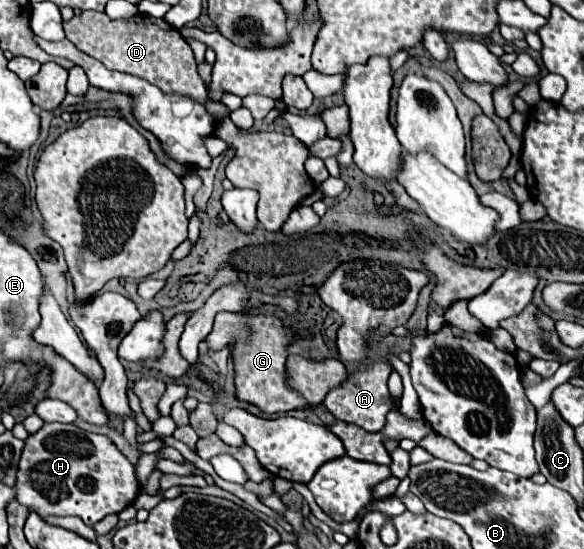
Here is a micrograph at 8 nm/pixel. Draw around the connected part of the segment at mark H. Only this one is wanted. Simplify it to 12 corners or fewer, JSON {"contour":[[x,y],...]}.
{"contour":[[44,424],[26,438],[16,500],[88,526],[138,496],[108,436]]}

